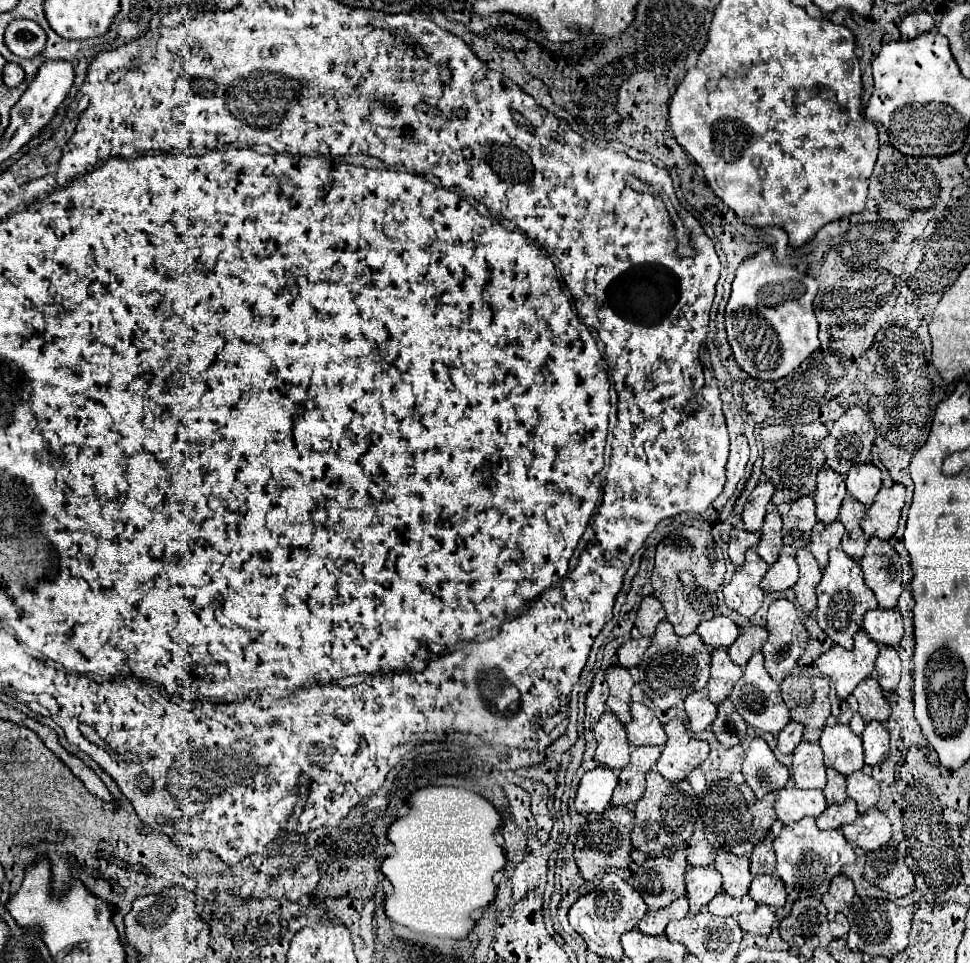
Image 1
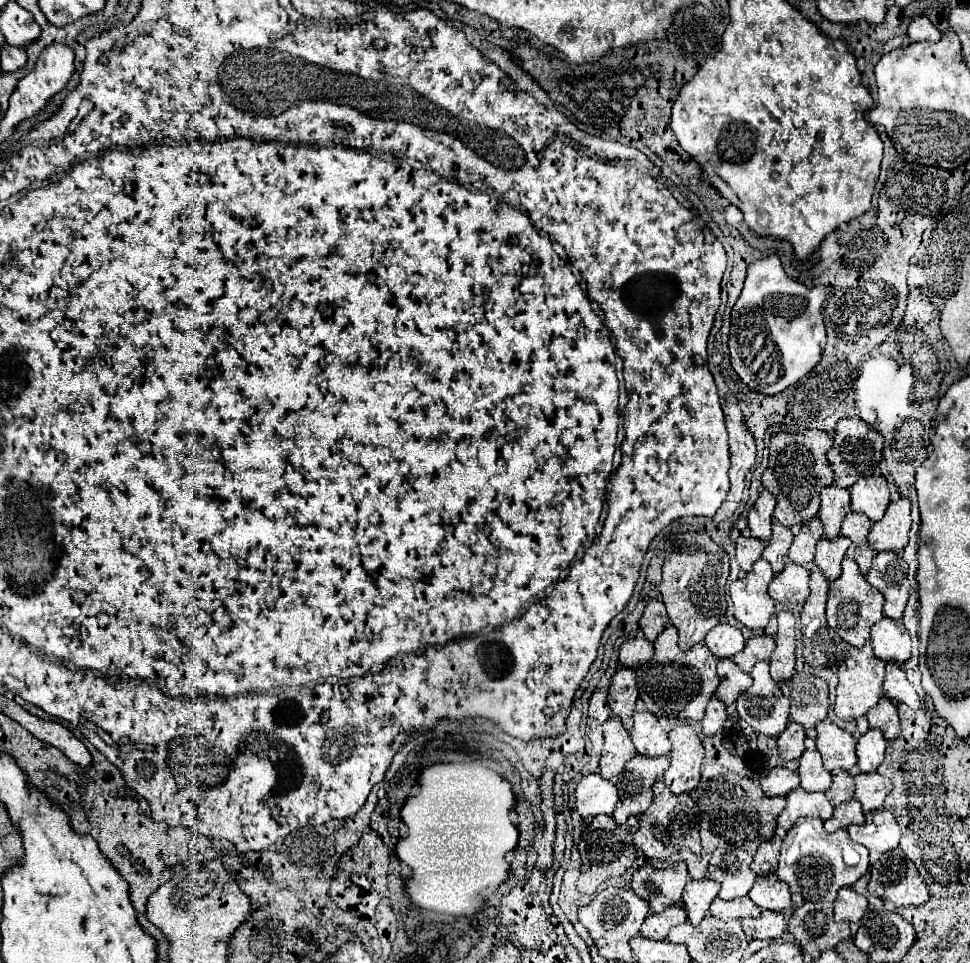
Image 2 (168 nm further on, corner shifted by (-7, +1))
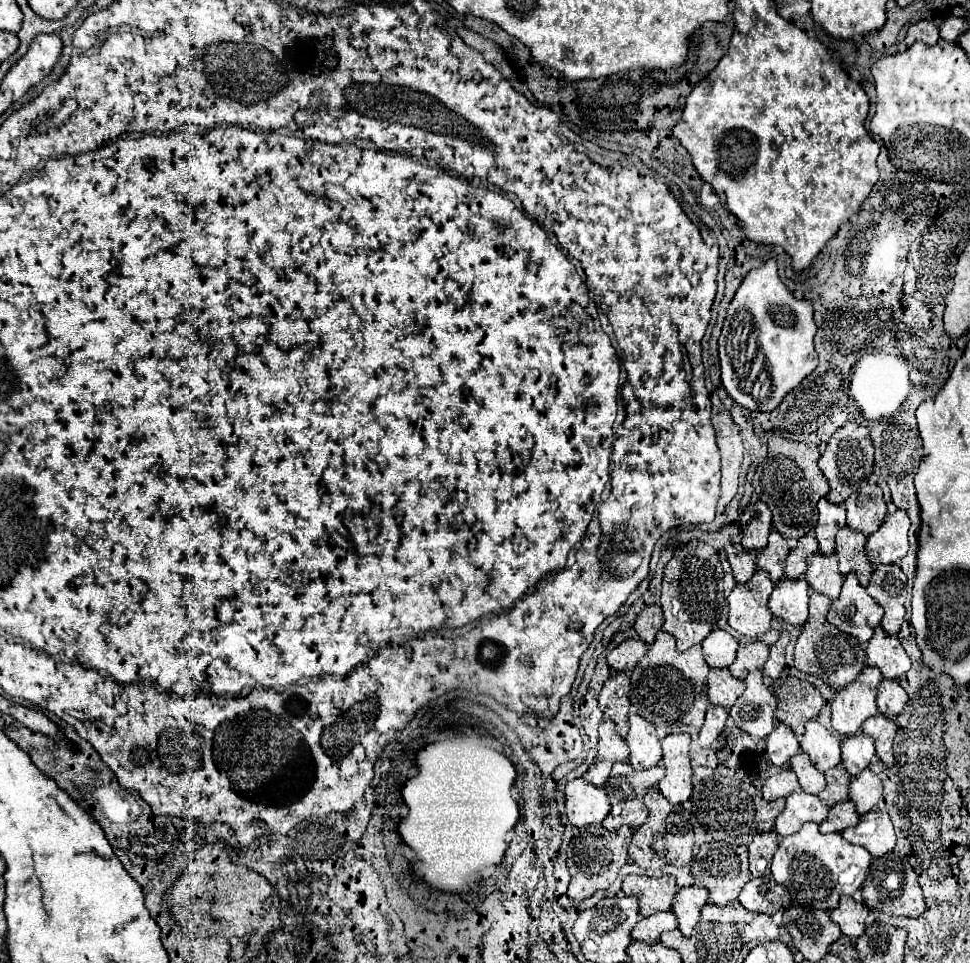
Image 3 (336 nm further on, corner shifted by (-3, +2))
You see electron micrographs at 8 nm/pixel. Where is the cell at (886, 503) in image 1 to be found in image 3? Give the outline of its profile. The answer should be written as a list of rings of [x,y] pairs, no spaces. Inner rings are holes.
[[[895,511],[885,517],[879,531],[869,535],[865,555],[871,565],[891,565],[903,559],[909,551],[909,517],[905,511]]]

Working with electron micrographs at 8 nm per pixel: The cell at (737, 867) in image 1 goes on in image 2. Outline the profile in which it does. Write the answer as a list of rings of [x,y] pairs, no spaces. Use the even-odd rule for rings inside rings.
[[[717,846],[709,860],[709,874],[713,880],[721,884],[719,898],[733,900],[739,896],[747,896],[757,874],[750,865],[753,854],[743,848],[727,848]],[[717,856],[717,858],[715,858]]]

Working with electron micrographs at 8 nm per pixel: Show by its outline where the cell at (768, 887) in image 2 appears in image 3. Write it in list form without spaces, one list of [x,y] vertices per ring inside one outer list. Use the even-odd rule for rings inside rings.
[[[757,877],[749,879],[741,893],[739,903],[753,913],[765,913],[775,915],[781,909],[787,909],[791,905],[791,895],[787,887],[775,883],[773,877]]]

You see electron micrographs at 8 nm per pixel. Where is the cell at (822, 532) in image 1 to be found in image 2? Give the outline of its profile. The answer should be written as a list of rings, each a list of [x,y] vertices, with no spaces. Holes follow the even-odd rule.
[[[821,536],[819,544],[817,544],[815,562],[819,564],[819,568],[823,570],[823,574],[825,574],[825,578],[829,582],[839,578],[839,574],[841,574],[841,560],[845,558],[849,542],[851,540],[847,540],[845,536],[837,536],[835,540],[827,540],[825,536]]]

